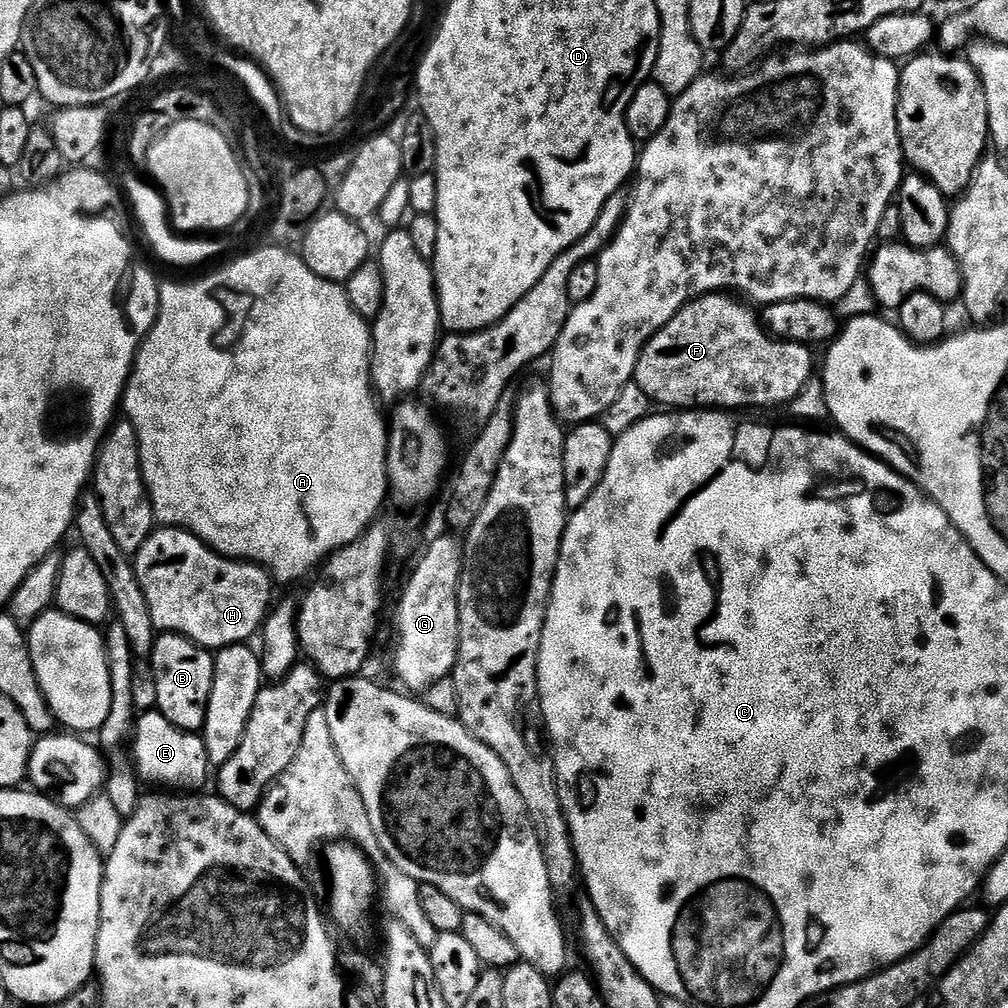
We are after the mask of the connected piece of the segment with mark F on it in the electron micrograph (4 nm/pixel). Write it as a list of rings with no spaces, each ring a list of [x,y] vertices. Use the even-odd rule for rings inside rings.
[[[732,294],[699,296],[697,300],[689,300],[683,310],[667,326],[655,332],[638,358],[638,366],[636,367],[636,375],[634,377],[634,383],[648,395],[649,401],[656,403],[657,400],[658,403],[664,404],[660,406],[668,410],[752,410],[748,408],[776,408],[779,404],[784,404],[784,406],[791,405],[793,398],[808,385],[809,380],[813,379],[813,349],[806,344],[795,344],[789,340],[777,340],[776,337],[769,336],[761,317],[757,313],[755,316],[751,312],[753,309],[747,303],[744,303],[744,305],[739,304],[739,302],[744,303]]]

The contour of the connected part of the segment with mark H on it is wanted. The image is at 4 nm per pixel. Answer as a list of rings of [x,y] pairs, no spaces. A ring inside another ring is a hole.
[[[171,526],[157,527],[152,536],[134,557],[136,577],[146,594],[150,618],[157,633],[176,632],[209,650],[219,650],[231,644],[251,641],[251,636],[261,631],[264,620],[273,607],[274,581],[265,568],[246,560],[230,560],[212,551],[193,532]]]

